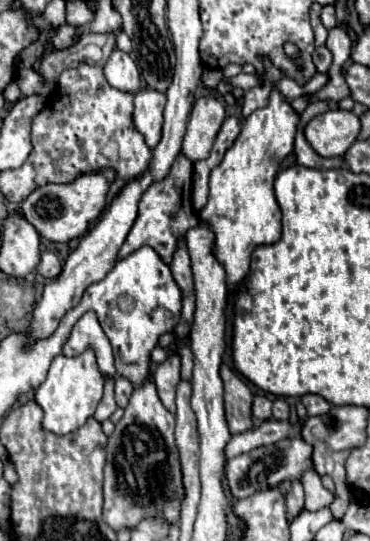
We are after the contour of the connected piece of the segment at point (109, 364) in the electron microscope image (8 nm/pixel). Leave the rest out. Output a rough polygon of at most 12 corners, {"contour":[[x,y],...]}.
{"contour":[[94,313],[74,325],[62,353],[94,351],[100,373],[116,379],[112,347]]}

